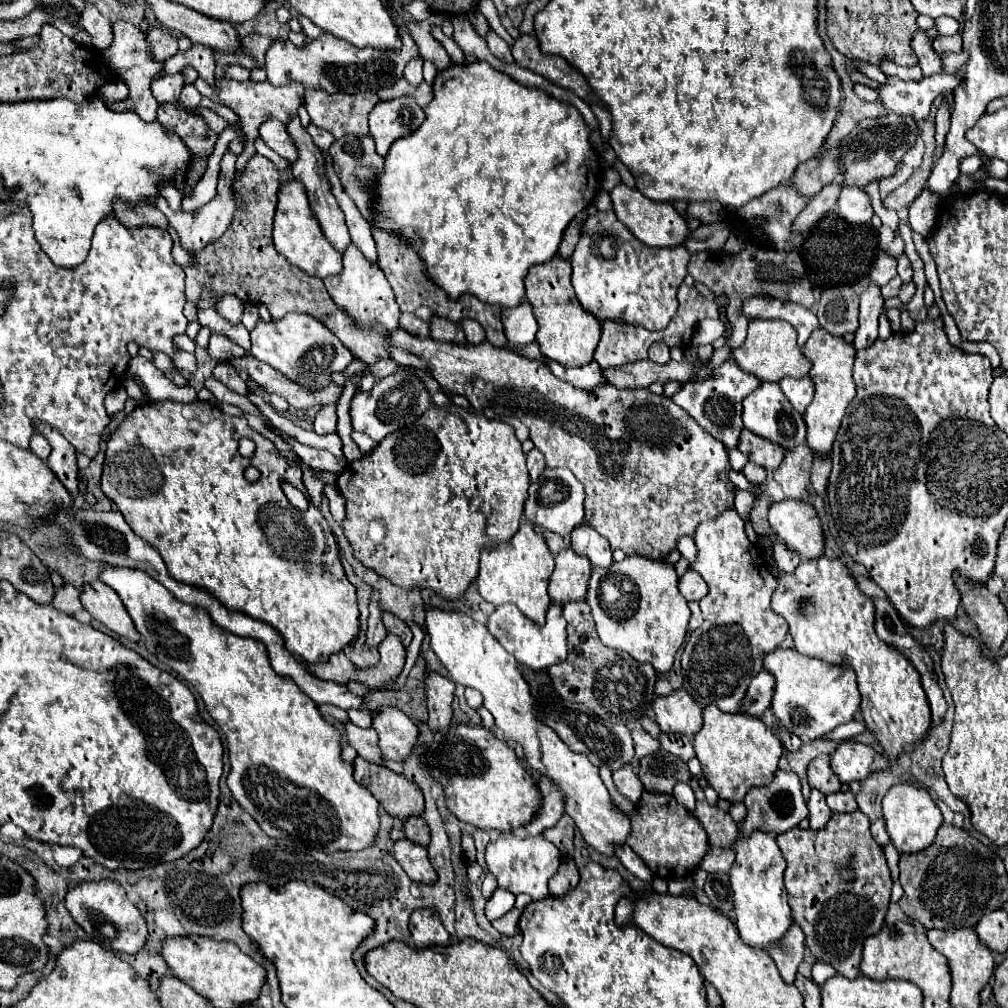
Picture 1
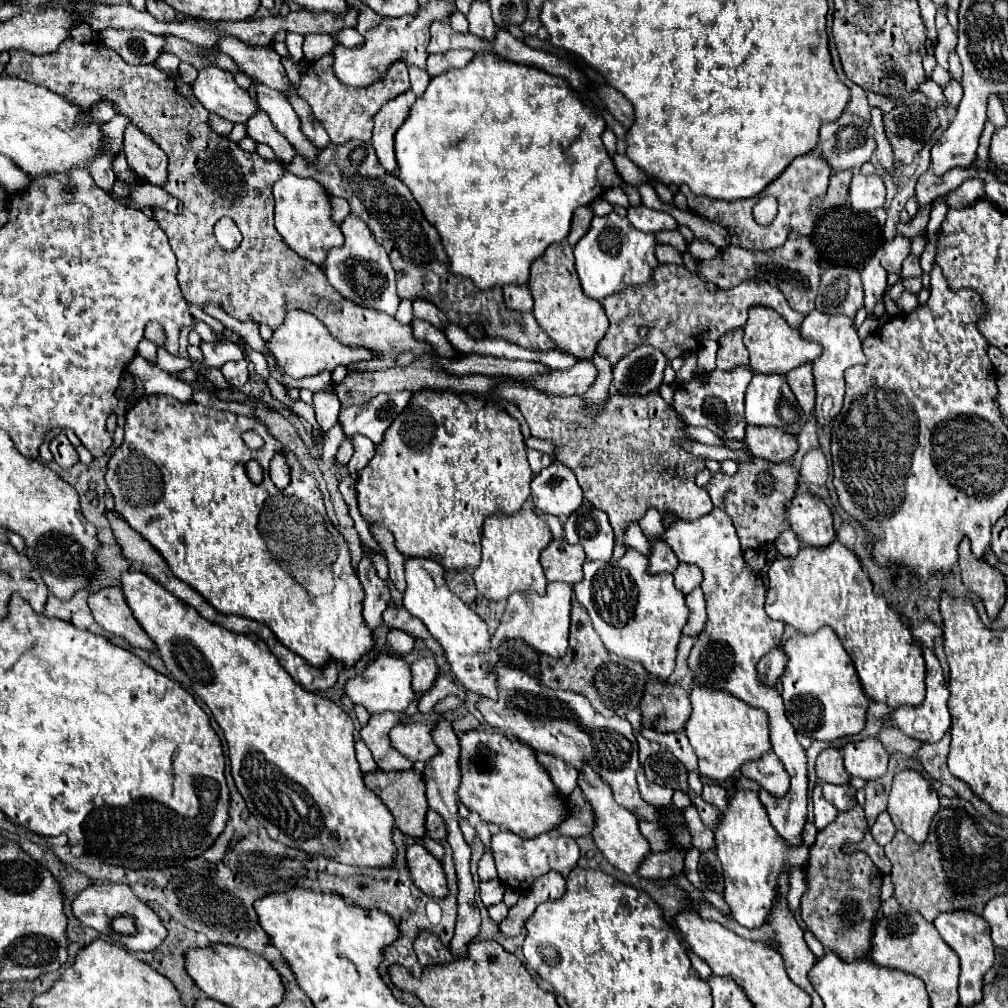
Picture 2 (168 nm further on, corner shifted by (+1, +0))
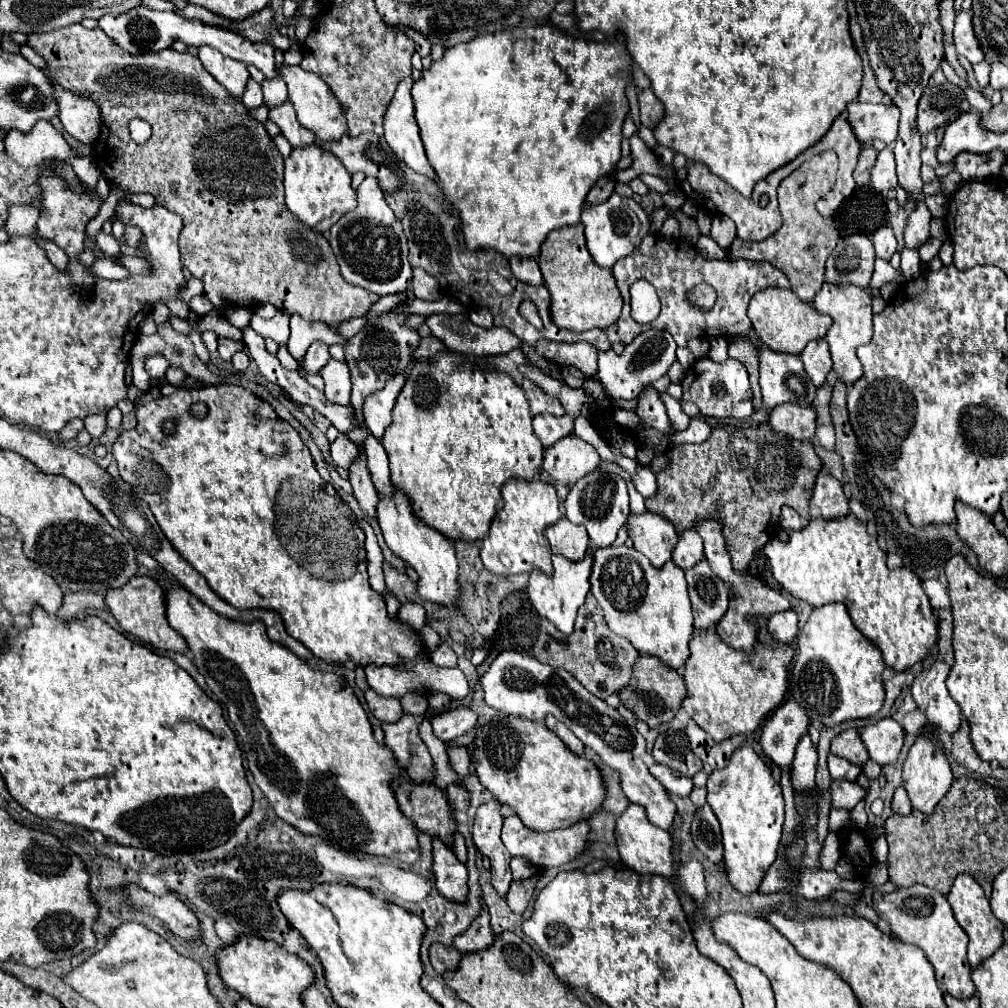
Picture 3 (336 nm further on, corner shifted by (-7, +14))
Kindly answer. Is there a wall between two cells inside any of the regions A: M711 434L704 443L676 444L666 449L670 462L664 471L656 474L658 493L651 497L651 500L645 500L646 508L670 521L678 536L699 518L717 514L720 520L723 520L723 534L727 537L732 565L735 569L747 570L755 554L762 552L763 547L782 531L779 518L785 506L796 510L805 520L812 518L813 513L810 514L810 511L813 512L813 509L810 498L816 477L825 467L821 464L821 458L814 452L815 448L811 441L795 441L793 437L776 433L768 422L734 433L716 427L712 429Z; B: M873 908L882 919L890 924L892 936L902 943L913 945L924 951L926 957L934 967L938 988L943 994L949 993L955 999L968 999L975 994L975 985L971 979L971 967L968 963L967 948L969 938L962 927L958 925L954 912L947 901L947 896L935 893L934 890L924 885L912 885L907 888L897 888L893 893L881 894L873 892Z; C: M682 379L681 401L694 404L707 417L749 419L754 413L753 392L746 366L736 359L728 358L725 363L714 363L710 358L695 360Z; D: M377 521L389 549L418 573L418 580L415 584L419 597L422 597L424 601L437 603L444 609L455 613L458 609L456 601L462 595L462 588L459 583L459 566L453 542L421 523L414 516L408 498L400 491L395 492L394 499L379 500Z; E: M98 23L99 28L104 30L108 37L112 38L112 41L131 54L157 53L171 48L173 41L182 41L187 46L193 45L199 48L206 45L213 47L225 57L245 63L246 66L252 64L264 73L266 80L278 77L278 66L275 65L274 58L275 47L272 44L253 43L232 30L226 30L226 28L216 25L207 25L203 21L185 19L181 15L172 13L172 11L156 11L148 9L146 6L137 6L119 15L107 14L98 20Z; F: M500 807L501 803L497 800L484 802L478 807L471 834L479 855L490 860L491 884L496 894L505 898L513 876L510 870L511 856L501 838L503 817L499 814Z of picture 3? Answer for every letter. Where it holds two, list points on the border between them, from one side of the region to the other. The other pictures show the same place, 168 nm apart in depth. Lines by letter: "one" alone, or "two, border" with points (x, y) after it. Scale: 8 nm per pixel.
A: one
B: one
C: one
D: one
E: one
F: one

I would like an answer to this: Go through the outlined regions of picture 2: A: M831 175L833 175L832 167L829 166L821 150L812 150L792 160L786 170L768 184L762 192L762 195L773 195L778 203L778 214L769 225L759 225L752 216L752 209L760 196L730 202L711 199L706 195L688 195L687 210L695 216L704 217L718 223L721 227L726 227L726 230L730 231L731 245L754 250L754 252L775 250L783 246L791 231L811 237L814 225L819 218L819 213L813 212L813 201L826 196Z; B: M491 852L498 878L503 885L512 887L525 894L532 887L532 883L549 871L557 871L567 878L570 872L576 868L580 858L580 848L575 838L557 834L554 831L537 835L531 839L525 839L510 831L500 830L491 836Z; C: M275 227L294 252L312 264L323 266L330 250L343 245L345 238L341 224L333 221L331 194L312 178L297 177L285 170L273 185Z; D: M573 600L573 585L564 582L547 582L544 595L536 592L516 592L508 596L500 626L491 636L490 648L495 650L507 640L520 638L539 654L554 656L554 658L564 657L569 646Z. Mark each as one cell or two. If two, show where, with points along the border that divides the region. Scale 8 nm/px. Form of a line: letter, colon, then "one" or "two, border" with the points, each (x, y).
A: one
B: one
C: one
D: one

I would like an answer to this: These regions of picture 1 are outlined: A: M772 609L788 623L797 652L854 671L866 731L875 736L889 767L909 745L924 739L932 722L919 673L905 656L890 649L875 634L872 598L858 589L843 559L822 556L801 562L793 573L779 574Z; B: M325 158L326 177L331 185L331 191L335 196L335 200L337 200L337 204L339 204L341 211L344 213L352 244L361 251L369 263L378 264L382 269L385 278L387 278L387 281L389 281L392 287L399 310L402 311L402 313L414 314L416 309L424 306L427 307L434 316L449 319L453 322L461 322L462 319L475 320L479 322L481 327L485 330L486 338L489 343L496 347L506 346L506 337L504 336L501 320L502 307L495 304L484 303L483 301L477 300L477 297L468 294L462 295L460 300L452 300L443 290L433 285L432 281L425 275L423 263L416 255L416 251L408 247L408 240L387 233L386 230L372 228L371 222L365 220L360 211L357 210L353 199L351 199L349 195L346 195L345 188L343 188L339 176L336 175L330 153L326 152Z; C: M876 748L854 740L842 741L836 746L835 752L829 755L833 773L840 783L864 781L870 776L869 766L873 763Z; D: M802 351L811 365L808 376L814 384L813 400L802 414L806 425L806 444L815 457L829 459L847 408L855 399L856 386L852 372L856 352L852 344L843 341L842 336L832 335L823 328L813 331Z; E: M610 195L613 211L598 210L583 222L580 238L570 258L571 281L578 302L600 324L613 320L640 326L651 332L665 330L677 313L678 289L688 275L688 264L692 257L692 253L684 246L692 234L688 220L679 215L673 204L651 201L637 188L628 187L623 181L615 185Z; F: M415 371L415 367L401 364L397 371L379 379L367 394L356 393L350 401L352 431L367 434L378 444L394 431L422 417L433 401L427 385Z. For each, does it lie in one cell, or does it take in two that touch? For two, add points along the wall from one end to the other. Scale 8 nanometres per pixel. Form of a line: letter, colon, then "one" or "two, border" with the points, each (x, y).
A: one
B: two, border (372, 228), (372, 237), (376, 243), (378, 263)
C: one
D: one
E: two, border (614, 211), (614, 214), (648, 246), (683, 246)
F: one

